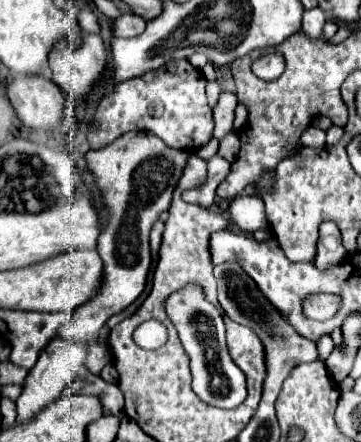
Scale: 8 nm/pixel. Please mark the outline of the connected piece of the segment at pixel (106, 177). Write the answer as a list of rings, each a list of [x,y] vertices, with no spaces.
[[[129,131],[115,139],[113,143],[89,151],[87,155],[89,169],[95,173],[97,185],[103,191],[103,199],[109,207],[111,219],[105,231],[99,237],[97,251],[105,263],[103,283],[99,293],[87,301],[83,307],[71,313],[71,321],[65,323],[57,337],[41,353],[37,365],[29,371],[23,385],[23,393],[17,399],[17,421],[29,423],[41,413],[49,403],[53,403],[71,377],[83,367],[87,345],[95,343],[95,335],[105,325],[111,315],[127,309],[145,289],[147,273],[151,267],[151,249],[149,249],[149,231],[159,219],[161,211],[167,211],[171,205],[173,191],[183,175],[183,169],[189,159],[189,151],[167,147],[159,137],[145,131]]]

